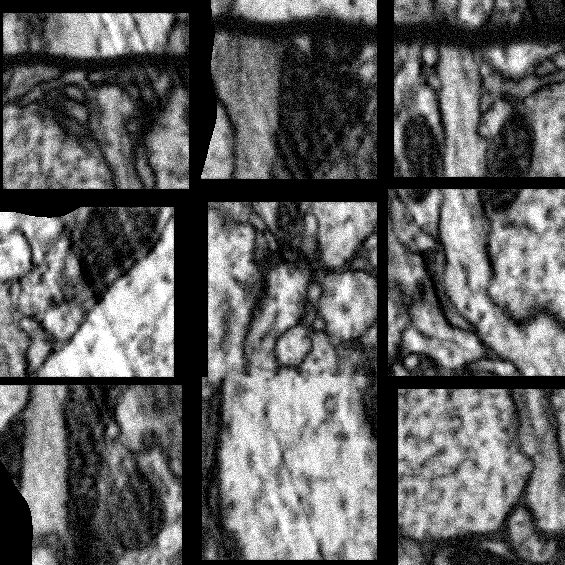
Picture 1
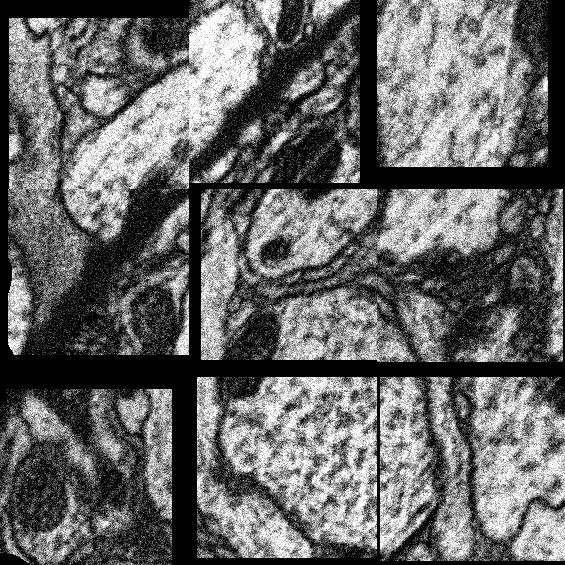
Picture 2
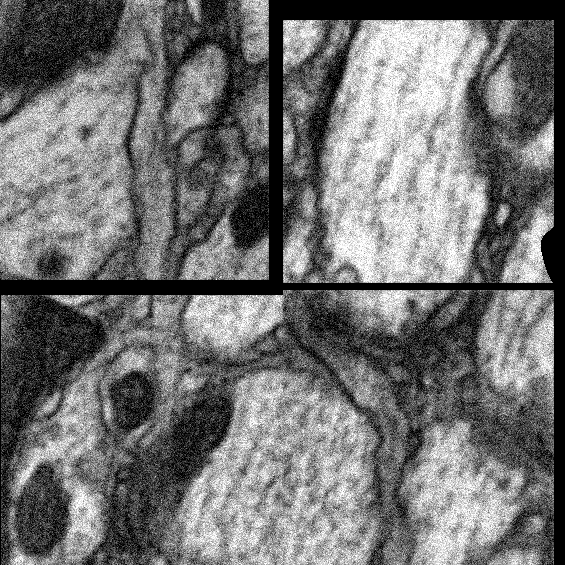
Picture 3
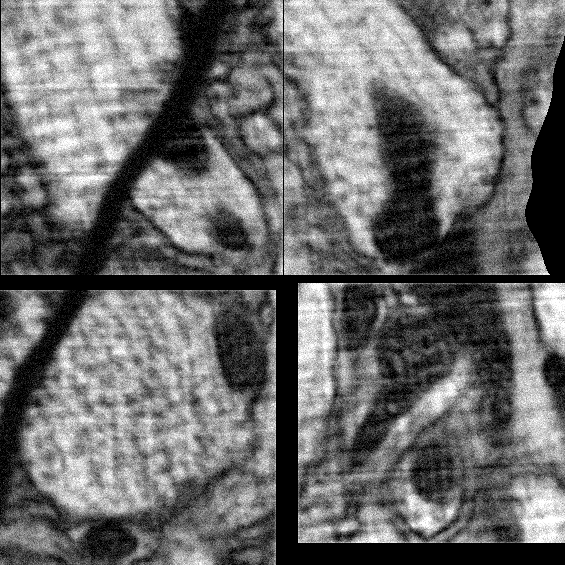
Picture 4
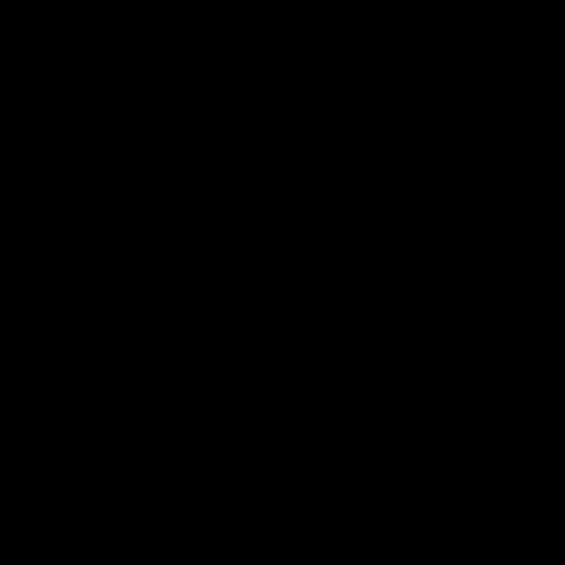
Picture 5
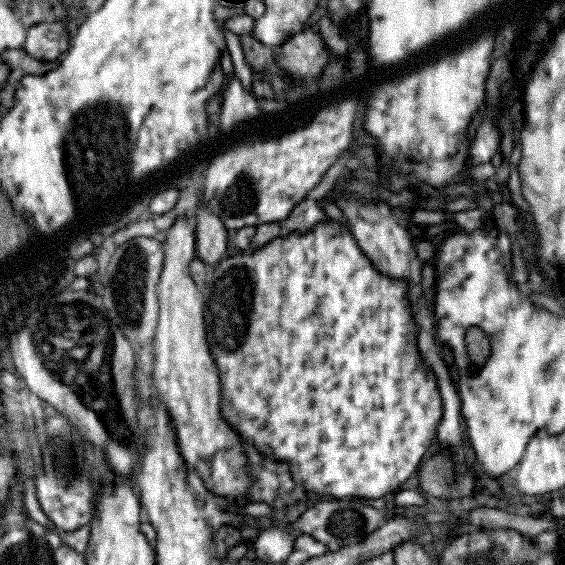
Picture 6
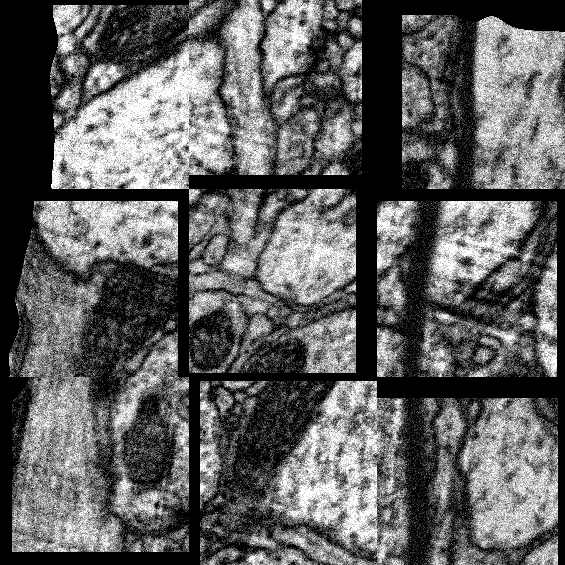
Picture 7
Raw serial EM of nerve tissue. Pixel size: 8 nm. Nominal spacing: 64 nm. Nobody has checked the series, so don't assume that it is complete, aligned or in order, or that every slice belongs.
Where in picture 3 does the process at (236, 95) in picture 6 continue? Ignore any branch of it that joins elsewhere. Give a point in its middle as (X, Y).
(193, 149)

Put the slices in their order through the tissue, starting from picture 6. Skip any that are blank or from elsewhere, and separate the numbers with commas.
6, 4, 2, 1, 3, 7

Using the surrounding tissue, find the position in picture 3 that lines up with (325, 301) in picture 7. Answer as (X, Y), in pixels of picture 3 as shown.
(243, 360)

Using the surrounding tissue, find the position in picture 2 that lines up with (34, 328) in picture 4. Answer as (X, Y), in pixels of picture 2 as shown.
(498, 337)

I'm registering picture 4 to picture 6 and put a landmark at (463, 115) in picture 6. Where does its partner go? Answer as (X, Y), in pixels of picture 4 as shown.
(47, 152)

